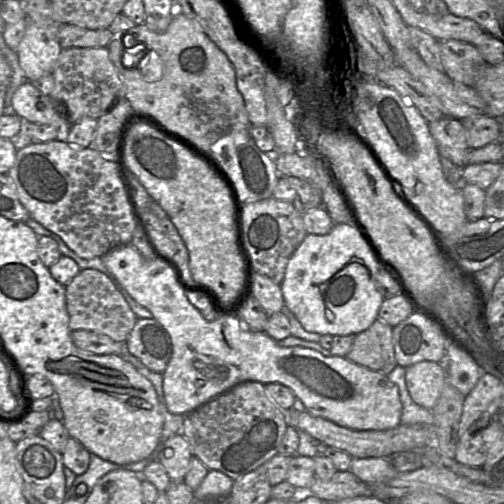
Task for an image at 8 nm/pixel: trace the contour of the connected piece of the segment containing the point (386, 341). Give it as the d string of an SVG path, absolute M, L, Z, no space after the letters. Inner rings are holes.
M380 319L355 336L346 356L351 362L388 376L397 366L393 327Z

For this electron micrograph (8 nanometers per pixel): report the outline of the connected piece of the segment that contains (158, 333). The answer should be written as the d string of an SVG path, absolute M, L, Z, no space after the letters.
M138 319L125 344L127 351L149 370L164 373L172 355L172 343L157 320Z

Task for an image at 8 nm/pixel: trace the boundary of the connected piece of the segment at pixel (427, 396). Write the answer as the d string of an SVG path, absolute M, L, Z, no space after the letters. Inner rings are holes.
M421 361L406 368L406 385L412 400L432 410L445 384L445 370L439 363Z

